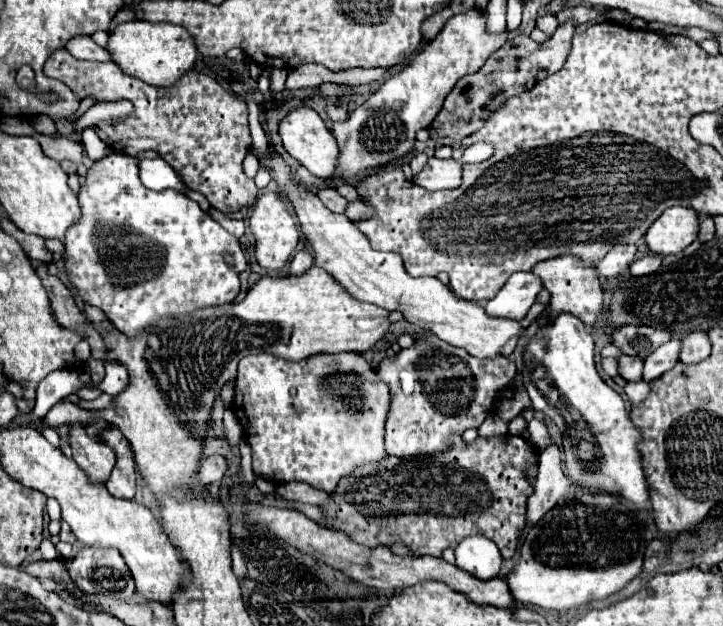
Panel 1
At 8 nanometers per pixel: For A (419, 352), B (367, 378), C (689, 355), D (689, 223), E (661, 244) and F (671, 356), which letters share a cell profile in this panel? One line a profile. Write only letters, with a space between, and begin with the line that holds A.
A
B
C
D E
F

